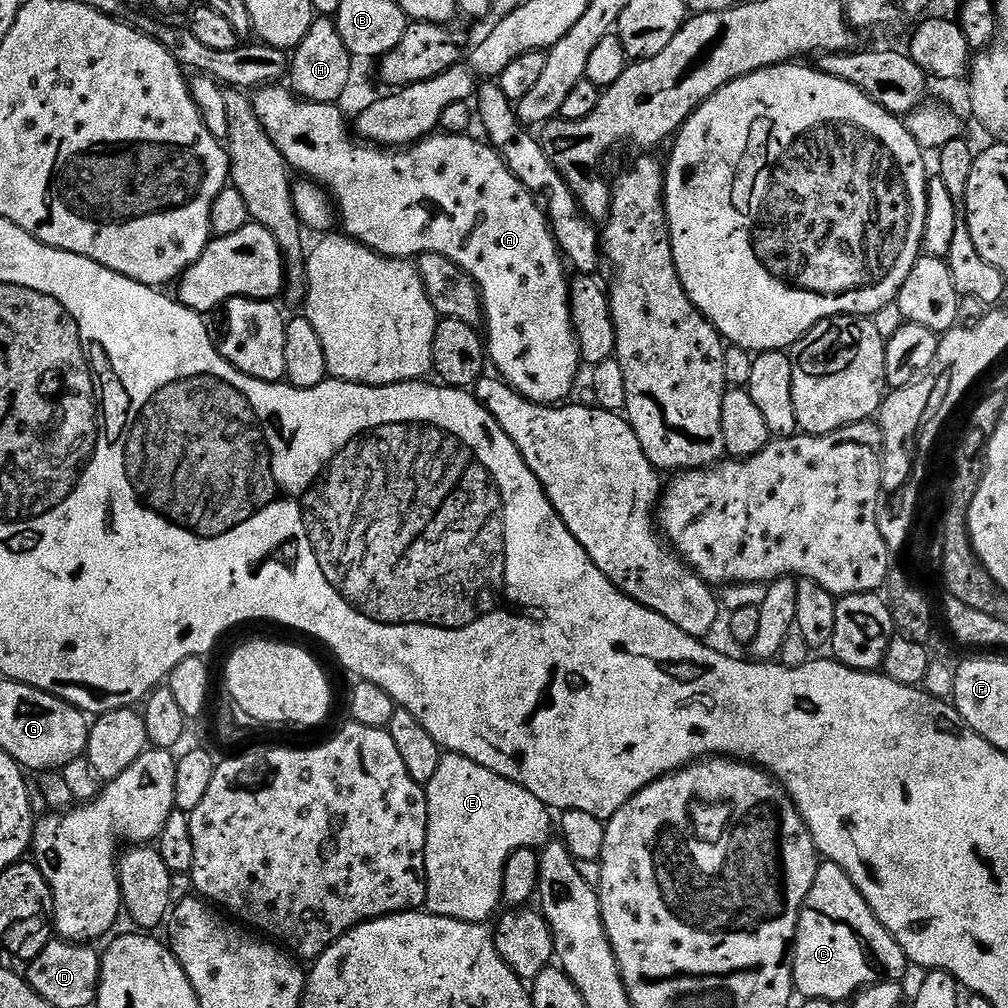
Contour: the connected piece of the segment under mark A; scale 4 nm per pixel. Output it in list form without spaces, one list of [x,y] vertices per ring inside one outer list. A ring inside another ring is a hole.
[[[269,84],[267,88],[255,89],[251,99],[258,122],[262,124],[266,134],[274,142],[274,146],[278,146],[278,150],[286,158],[289,169],[295,170],[297,173],[300,171],[301,177],[319,184],[332,197],[335,211],[338,213],[339,227],[344,227],[341,228],[343,235],[347,236],[349,240],[357,240],[359,244],[365,244],[367,248],[373,248],[379,256],[419,258],[424,252],[433,252],[450,258],[450,262],[459,266],[478,286],[480,301],[484,307],[482,328],[486,333],[486,356],[491,367],[493,364],[497,368],[493,369],[498,373],[500,379],[506,381],[516,391],[521,392],[527,400],[533,400],[536,404],[556,406],[571,397],[568,395],[571,394],[572,387],[576,384],[576,375],[579,374],[580,368],[582,369],[582,361],[580,344],[576,341],[576,331],[572,325],[572,308],[568,304],[570,276],[564,273],[566,264],[562,259],[560,247],[557,246],[556,240],[552,236],[552,226],[548,222],[541,201],[533,196],[530,190],[526,190],[526,186],[522,186],[522,182],[518,182],[516,175],[506,166],[504,159],[491,144],[483,139],[475,140],[472,134],[462,136],[433,134],[424,137],[417,144],[408,145],[407,148],[385,150],[375,144],[357,142],[350,131],[349,121],[348,124],[344,121],[344,116],[339,112],[339,107],[336,104],[312,104],[309,100],[301,100],[295,92],[280,84]]]

